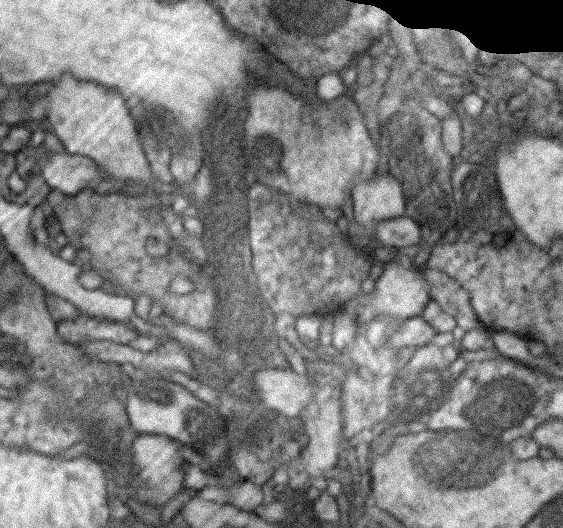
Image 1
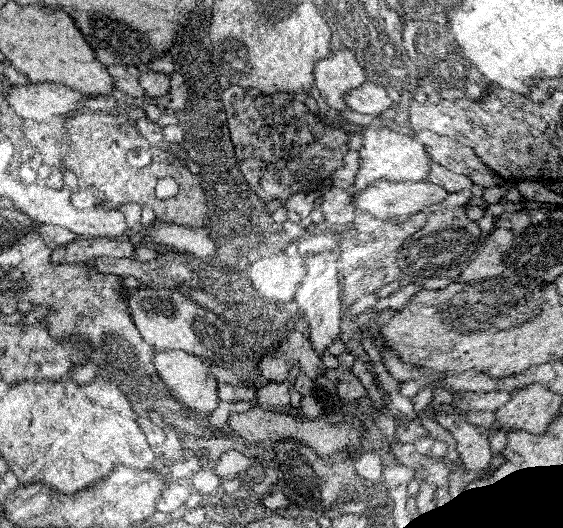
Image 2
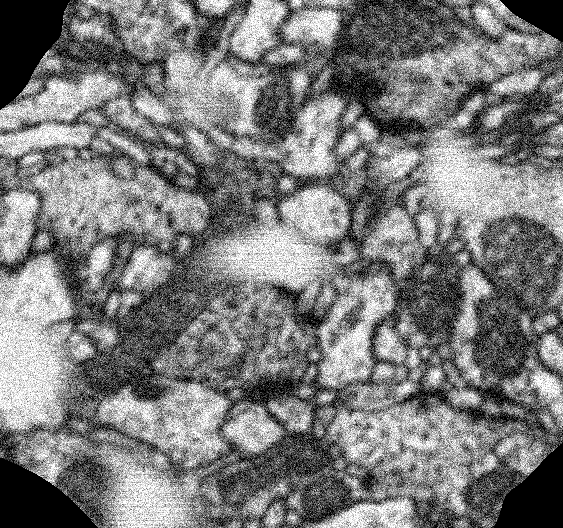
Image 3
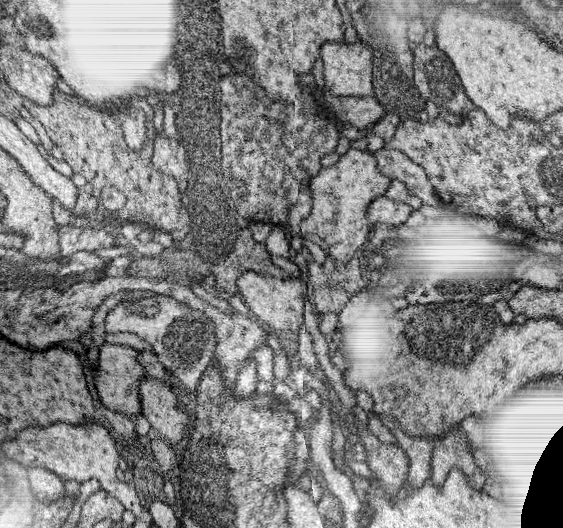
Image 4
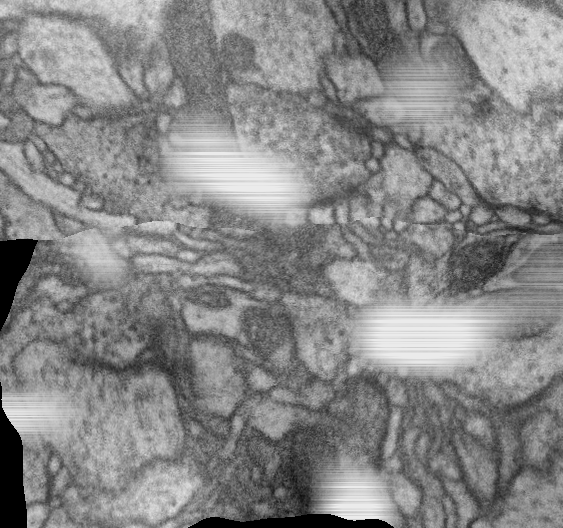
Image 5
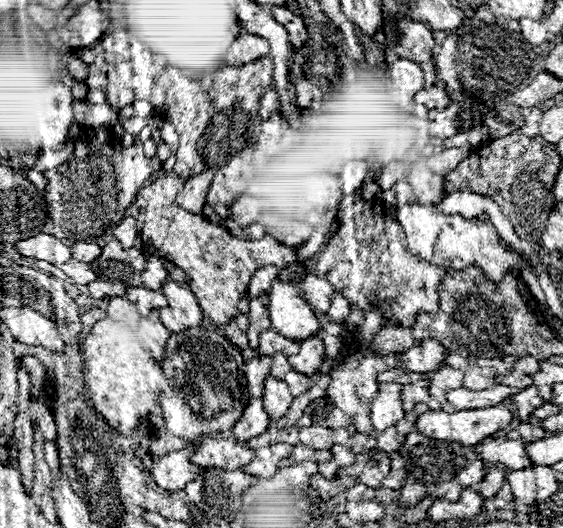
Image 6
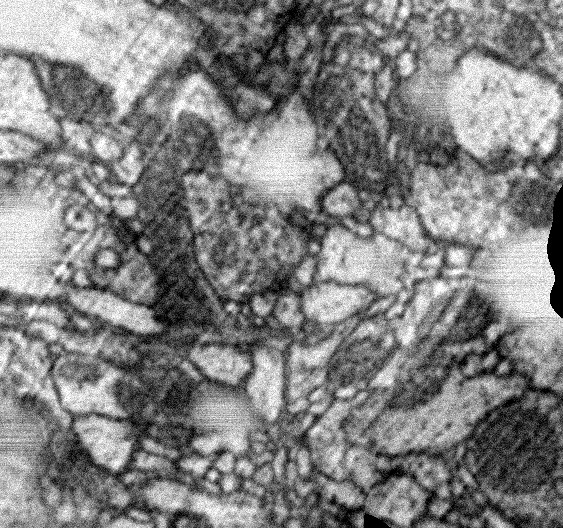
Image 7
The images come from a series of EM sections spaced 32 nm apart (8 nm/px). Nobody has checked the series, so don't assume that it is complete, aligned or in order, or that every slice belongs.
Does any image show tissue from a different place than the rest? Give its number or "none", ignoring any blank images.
6

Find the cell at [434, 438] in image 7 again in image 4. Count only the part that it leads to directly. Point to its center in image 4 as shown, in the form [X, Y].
[429, 366]

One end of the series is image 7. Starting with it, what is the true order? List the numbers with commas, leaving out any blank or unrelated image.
7, 2, 1, 5, 3, 4

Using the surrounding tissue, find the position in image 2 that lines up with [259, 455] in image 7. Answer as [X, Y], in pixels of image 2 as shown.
[334, 370]

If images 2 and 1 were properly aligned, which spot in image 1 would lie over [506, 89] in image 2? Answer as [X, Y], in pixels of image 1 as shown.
[529, 243]

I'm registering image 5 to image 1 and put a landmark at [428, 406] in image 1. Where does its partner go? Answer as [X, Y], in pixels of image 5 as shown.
[482, 274]

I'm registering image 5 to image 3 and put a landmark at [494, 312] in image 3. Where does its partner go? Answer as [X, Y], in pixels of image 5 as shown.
[530, 277]

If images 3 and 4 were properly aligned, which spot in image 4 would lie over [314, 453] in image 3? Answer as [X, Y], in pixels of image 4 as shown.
[407, 103]

